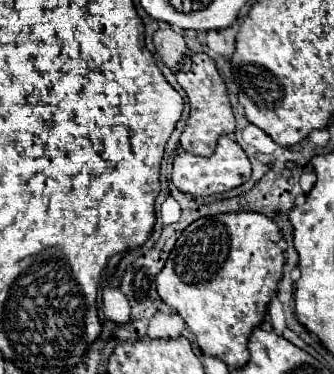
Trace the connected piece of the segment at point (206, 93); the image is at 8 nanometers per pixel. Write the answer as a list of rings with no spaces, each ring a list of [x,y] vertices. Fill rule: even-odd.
[[[194,53],[190,71],[178,73],[176,79],[178,79],[178,85],[186,91],[188,101],[190,101],[190,117],[180,135],[180,145],[184,151],[188,151],[192,155],[210,157],[216,149],[218,137],[234,133],[234,113],[232,113],[232,107],[228,101],[226,85],[216,69],[214,59],[210,59],[206,53]]]

